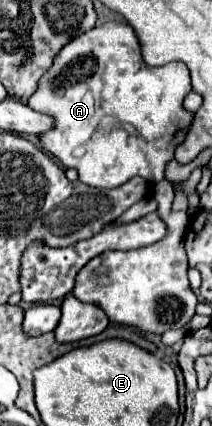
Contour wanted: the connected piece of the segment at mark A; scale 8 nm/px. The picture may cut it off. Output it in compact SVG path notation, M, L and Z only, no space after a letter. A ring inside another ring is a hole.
M106 22L102 26L94 26L92 30L76 36L56 54L52 68L40 78L38 90L30 96L28 106L32 110L46 112L54 116L54 120L58 120L58 128L52 128L52 132L46 132L40 138L42 148L46 152L54 154L64 164L64 168L74 168L78 172L78 180L88 186L118 188L120 184L128 182L134 176L142 176L144 180L152 184L164 178L164 166L168 160L174 158L174 148L178 146L176 142L188 132L192 124L192 114L182 108L182 100L190 90L192 90L190 76L184 64L174 62L174 64L158 66L158 68L146 66L132 26L126 22ZM98 40L106 40L106 48L116 48L116 56L112 58ZM104 116L112 116L112 118L118 118L120 122L132 124L136 134L130 134L126 130L112 130L112 132L106 132L102 138L94 138L98 124Z

